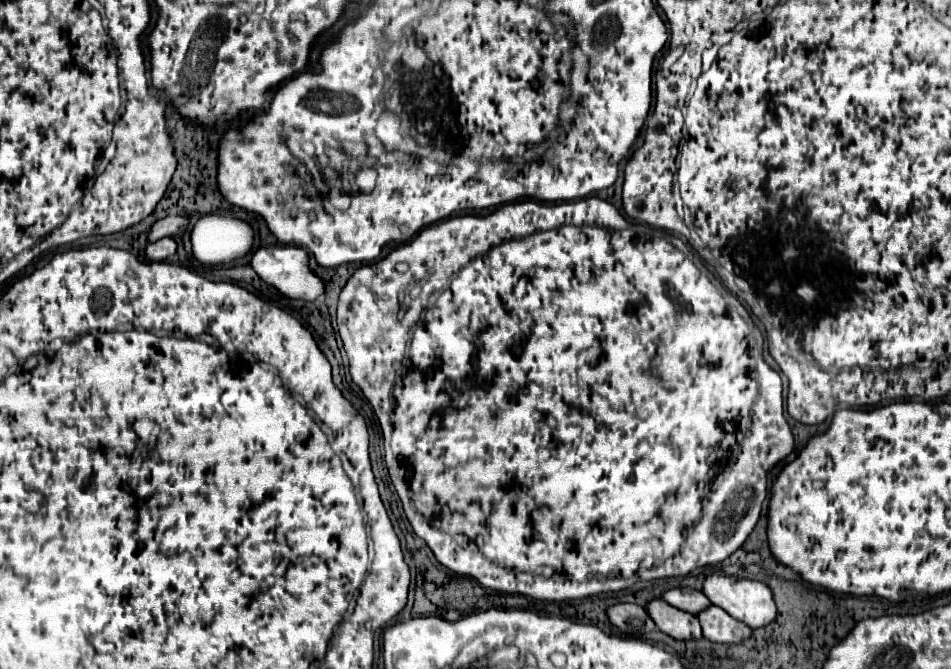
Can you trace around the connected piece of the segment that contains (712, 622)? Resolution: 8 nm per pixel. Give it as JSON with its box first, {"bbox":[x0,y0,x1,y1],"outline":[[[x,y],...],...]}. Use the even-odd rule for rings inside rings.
{"bbox":[697,606,751,642],"outline":[[[709,606],[705,608],[701,614],[697,614],[701,628],[703,628],[703,636],[711,642],[743,642],[751,636],[751,628],[747,624],[743,624],[741,620],[729,616],[725,610],[717,608],[717,606]]]}

